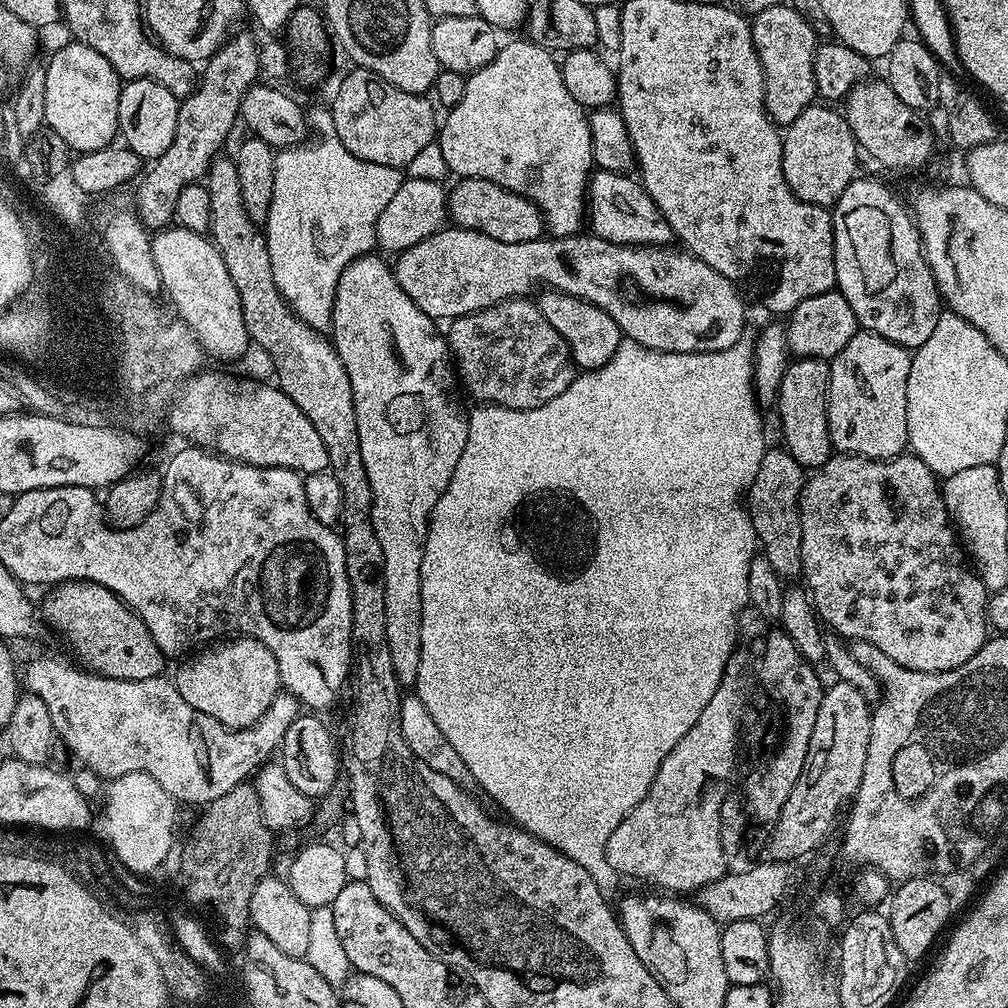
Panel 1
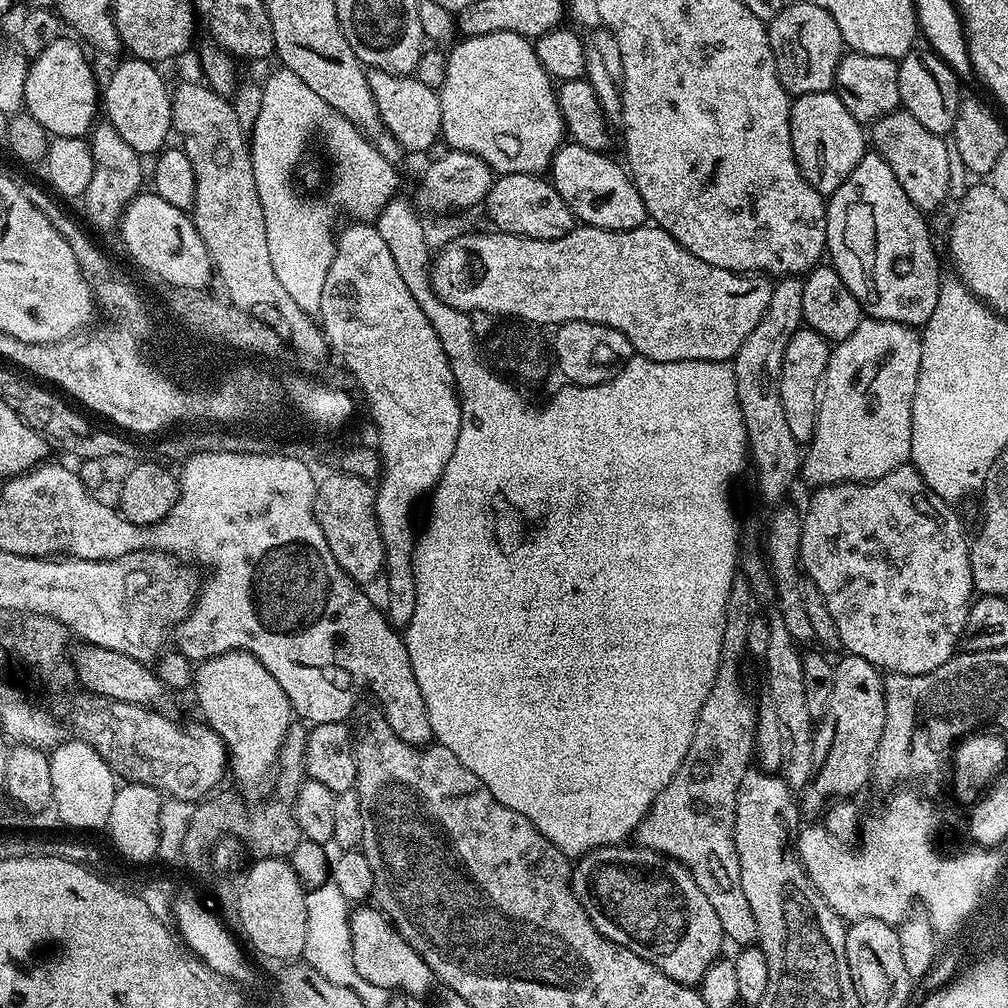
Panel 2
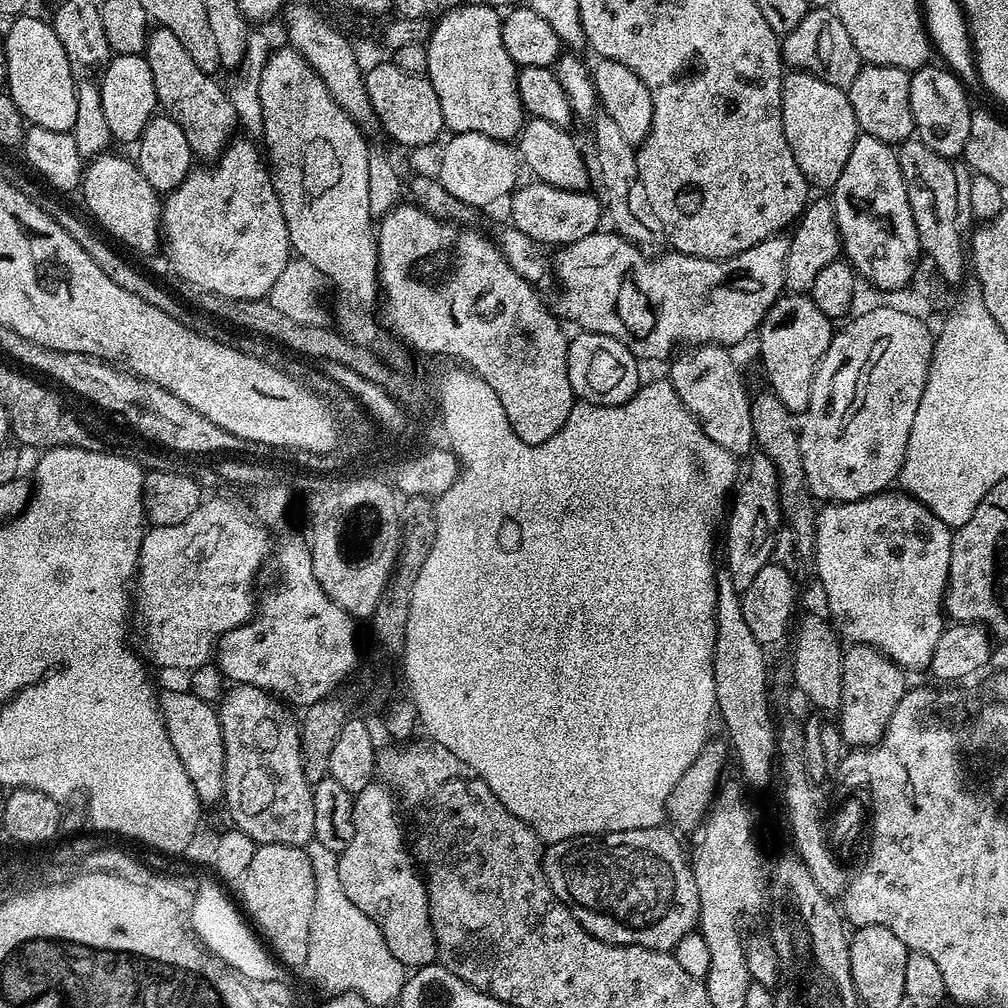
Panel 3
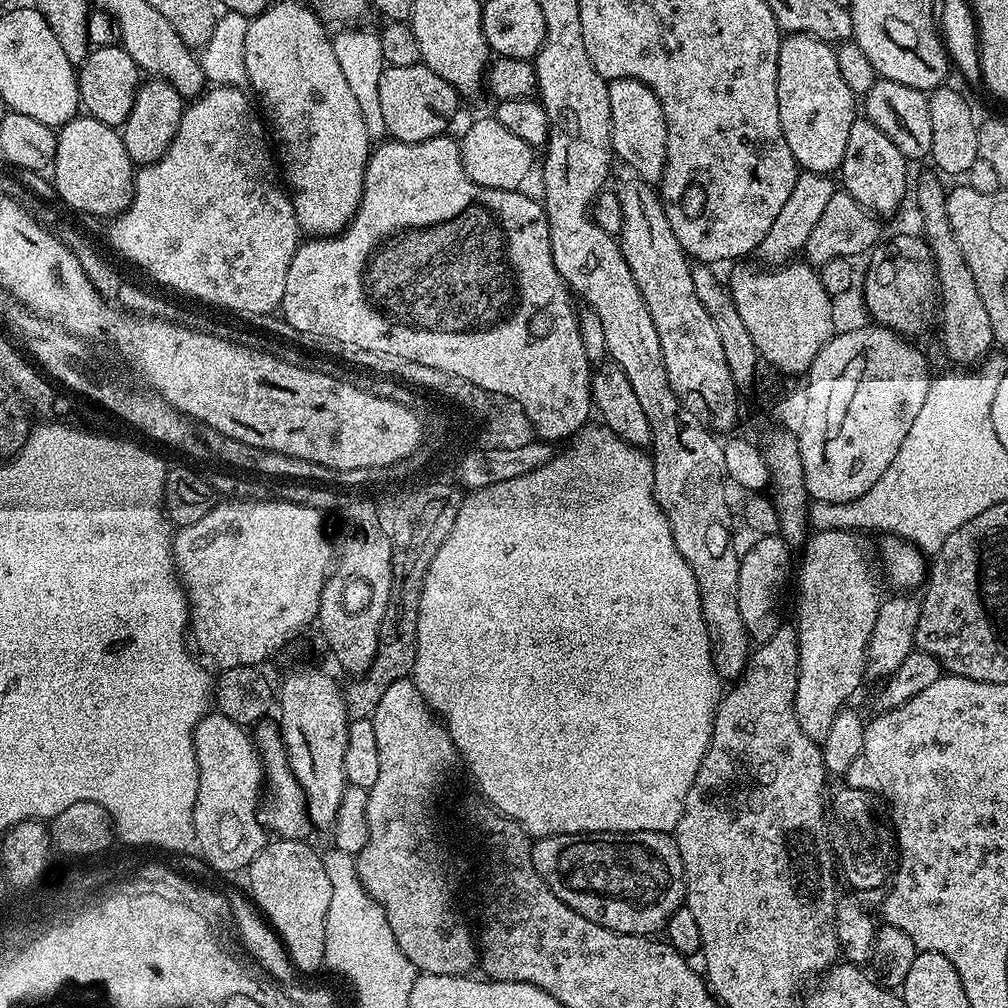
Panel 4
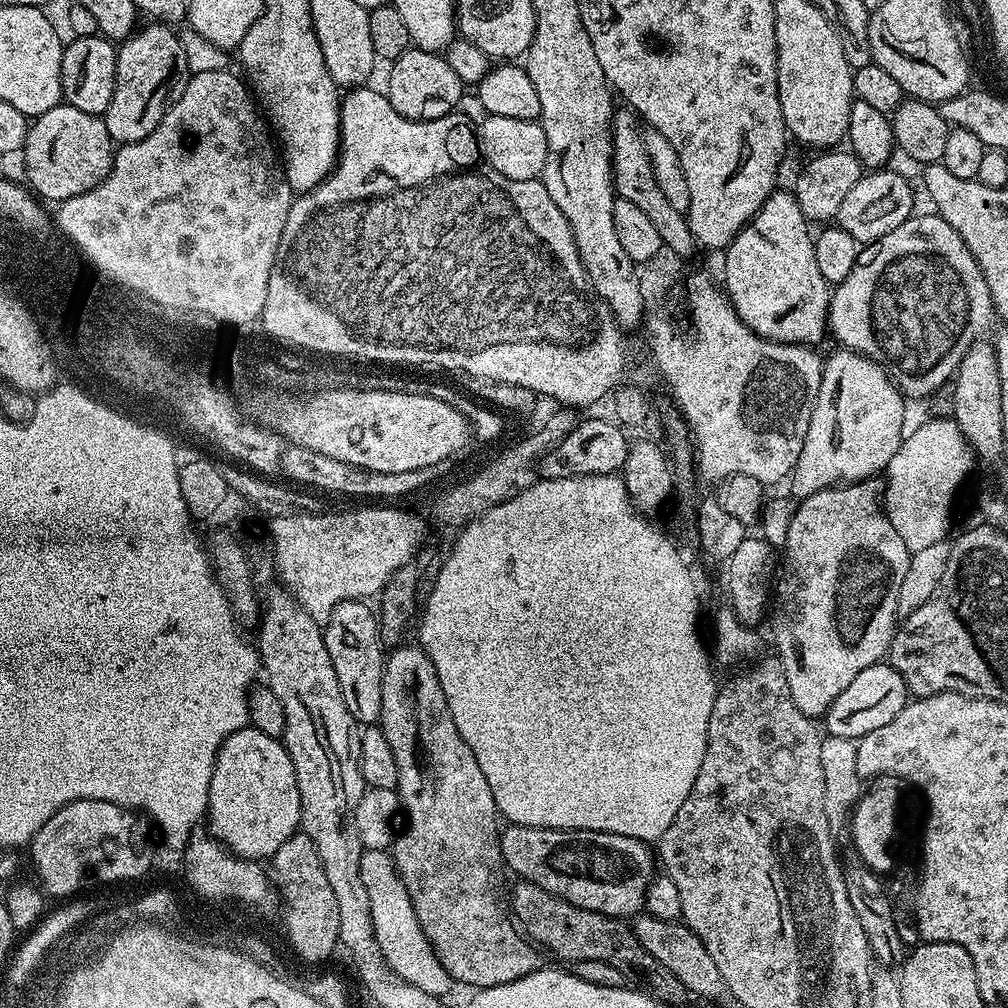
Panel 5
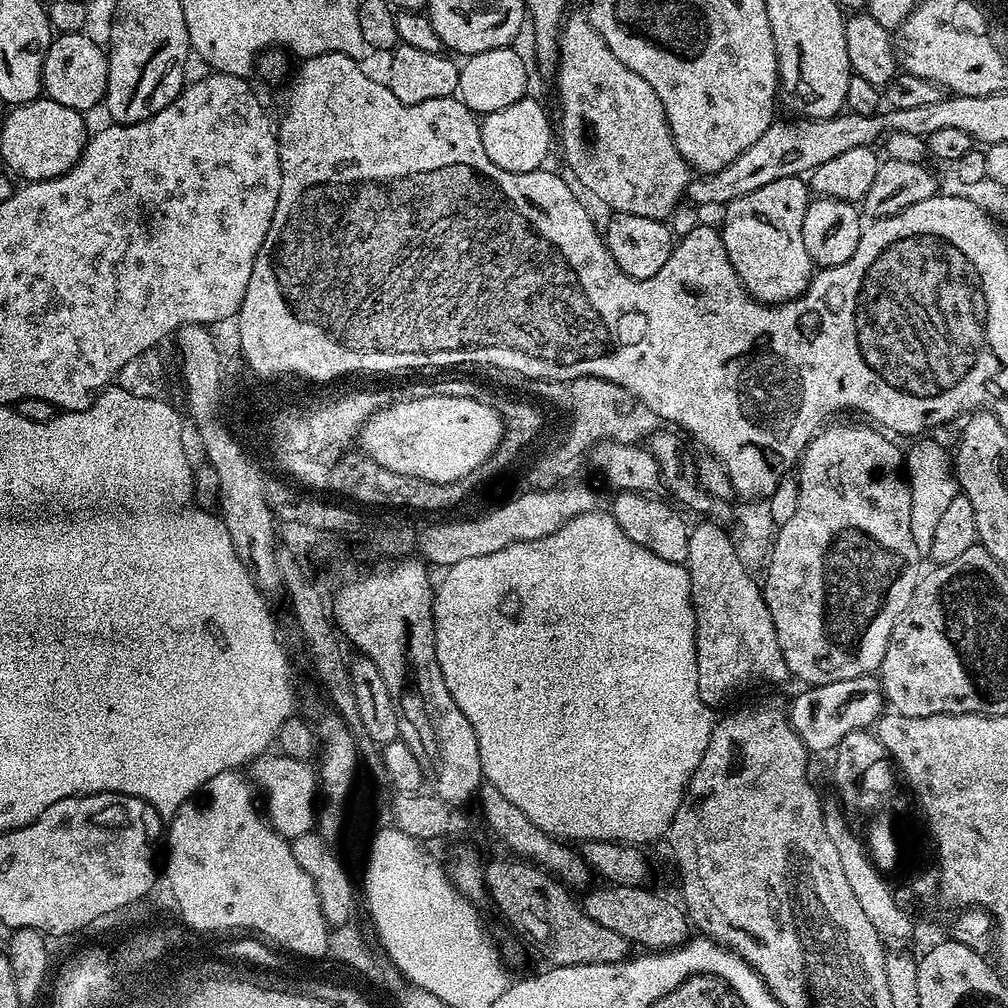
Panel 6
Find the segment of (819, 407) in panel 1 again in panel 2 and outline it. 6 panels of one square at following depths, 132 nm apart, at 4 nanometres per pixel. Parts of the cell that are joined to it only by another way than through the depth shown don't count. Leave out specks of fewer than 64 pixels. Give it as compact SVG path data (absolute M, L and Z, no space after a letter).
M802 326L786 342L786 354L782 358L782 410L786 414L786 422L790 425L790 434L801 446L807 445L816 433L816 409L818 397L824 379L824 371L828 365L829 341L822 338L813 328Z

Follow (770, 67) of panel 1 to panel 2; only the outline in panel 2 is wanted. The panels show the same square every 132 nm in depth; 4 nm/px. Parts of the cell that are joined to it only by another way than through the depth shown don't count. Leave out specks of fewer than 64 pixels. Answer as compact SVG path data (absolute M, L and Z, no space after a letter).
M790 2L773 20L767 21L766 27L778 78L789 97L833 91L836 71L841 58L846 55L846 45L838 30L838 22L834 22L823 3Z

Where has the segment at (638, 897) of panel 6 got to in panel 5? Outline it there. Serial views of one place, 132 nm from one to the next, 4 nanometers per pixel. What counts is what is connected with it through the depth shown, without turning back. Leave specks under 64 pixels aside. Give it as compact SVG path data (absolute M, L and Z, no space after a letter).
M640 914L631 921L630 927L647 953L653 958L658 958L663 966L666 966L679 982L682 982L688 994L701 996L704 1000L713 1000L716 1004L729 999L730 993L722 978L722 970L718 970L714 958L710 958L710 950L702 946L702 938L698 938L698 934L690 930L687 924L680 920L667 920Z

